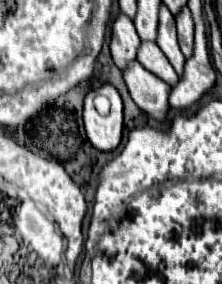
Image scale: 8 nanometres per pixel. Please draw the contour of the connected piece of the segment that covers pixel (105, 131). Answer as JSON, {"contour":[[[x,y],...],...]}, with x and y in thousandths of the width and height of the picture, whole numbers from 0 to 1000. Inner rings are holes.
{"contour":[[[468,289],[405,317],[378,345],[378,451],[405,507],[459,535],[514,528],[550,486],[550,345],[532,317]],[[423,331],[468,331],[495,352],[486,408],[459,408],[423,373]]]}

